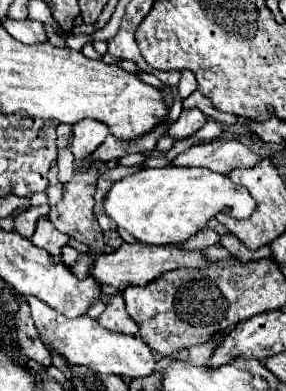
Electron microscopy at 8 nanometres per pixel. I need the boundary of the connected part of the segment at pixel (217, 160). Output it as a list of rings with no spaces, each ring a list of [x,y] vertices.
[[[214,139],[210,143],[192,145],[184,153],[180,153],[172,165],[180,167],[206,167],[218,173],[230,173],[234,169],[250,169],[260,163],[264,157],[250,151],[240,141]]]

